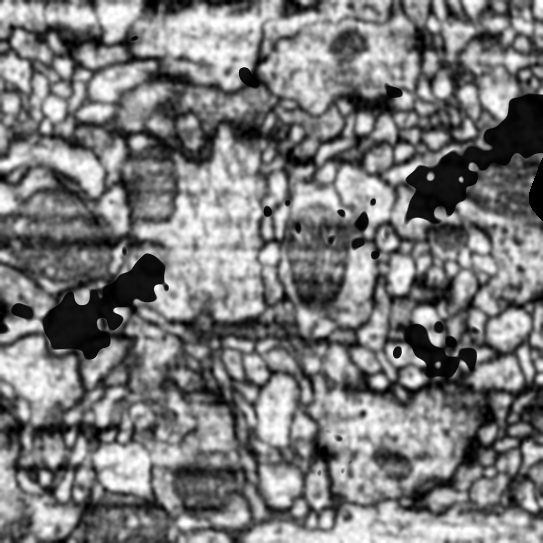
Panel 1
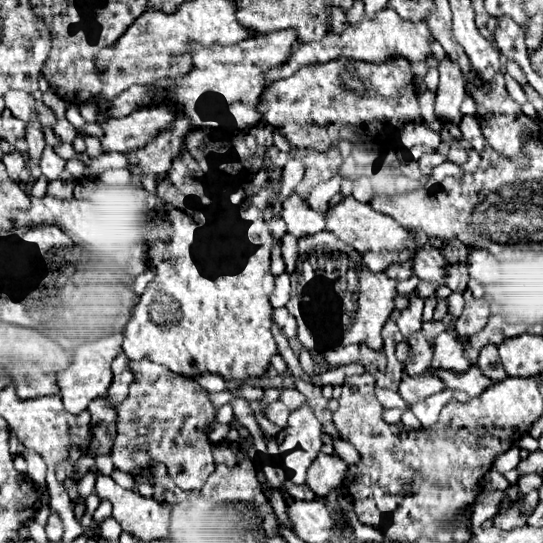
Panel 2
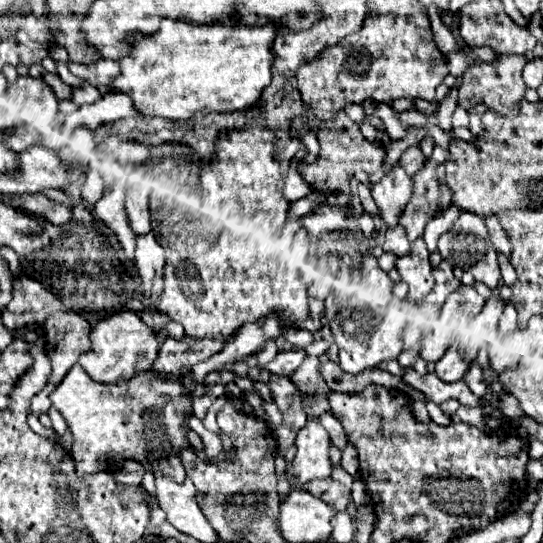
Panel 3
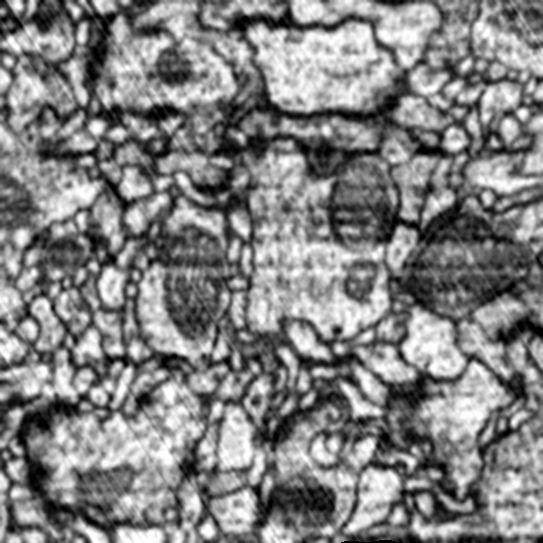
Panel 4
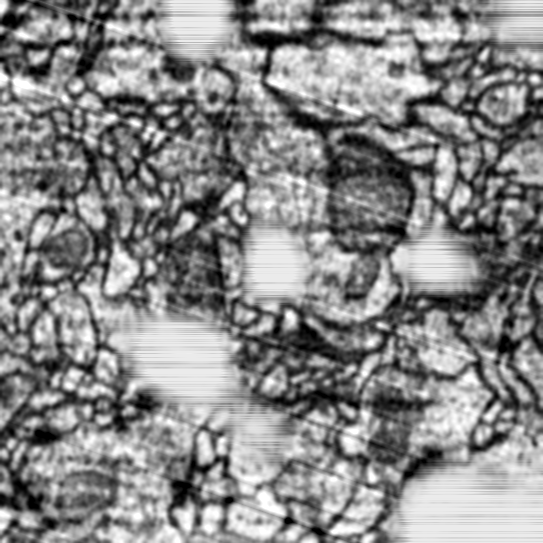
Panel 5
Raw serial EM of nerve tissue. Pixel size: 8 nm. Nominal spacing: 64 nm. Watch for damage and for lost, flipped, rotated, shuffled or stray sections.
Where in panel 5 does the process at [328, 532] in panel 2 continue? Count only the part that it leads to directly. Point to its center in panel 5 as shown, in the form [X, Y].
[257, 518]

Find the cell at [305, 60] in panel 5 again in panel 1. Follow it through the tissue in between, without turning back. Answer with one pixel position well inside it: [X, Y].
[208, 43]

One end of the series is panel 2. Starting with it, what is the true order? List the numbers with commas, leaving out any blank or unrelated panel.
2, 1, 4, 3, 5

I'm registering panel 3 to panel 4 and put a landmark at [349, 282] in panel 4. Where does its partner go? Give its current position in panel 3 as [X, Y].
[202, 286]

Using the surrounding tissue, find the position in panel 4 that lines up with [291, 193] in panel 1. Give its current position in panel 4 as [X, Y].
[220, 214]

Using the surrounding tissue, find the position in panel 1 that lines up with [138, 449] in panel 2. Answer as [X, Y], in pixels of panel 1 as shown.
[118, 396]

